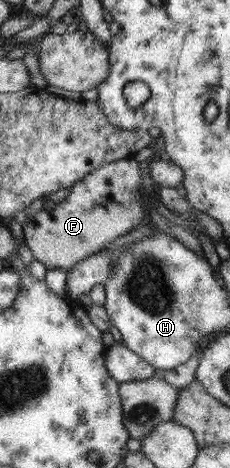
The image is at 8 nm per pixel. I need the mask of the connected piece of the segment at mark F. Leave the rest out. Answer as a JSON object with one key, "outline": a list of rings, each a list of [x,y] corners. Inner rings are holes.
{"outline":[[[126,157],[87,173],[84,178],[76,182],[69,190],[67,197],[61,203],[55,204],[52,210],[42,210],[31,216],[27,216],[22,222],[23,237],[34,258],[44,264],[46,268],[61,268],[72,270],[80,261],[98,254],[102,248],[108,248],[108,244],[118,237],[126,235],[135,225],[138,225],[144,217],[142,206],[142,169],[140,162],[135,157]]]}

